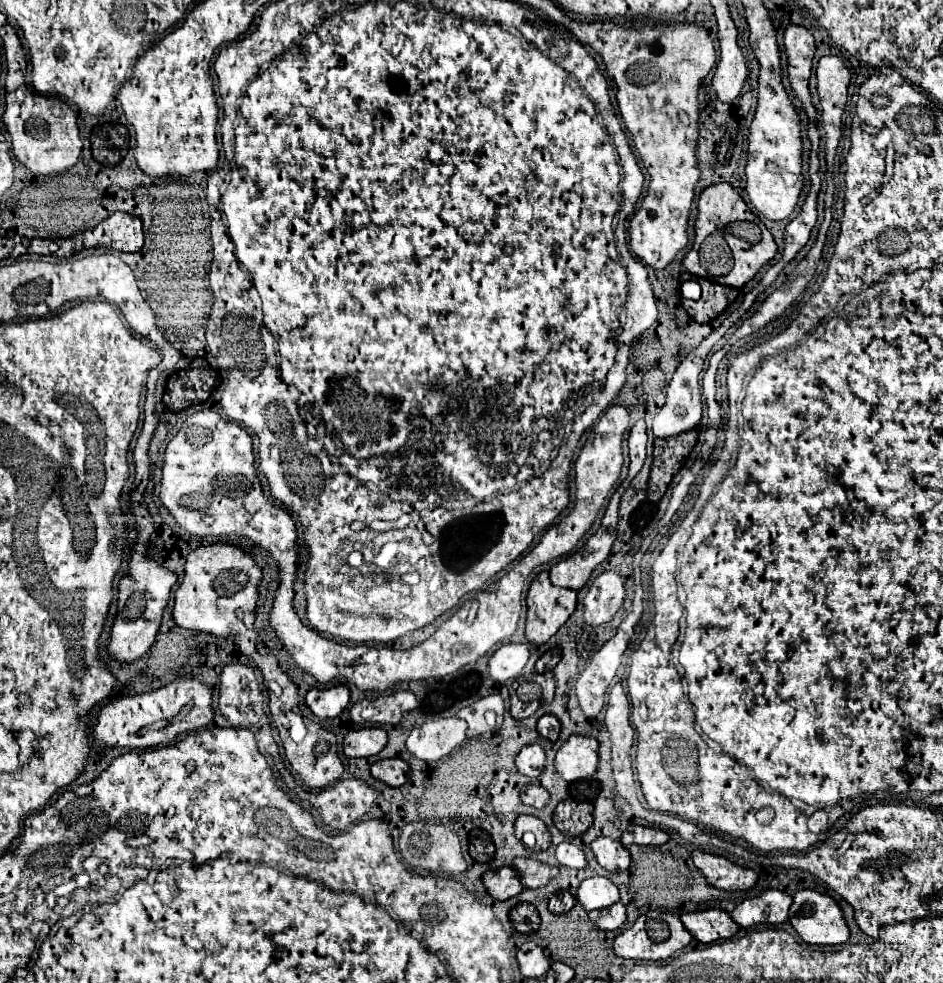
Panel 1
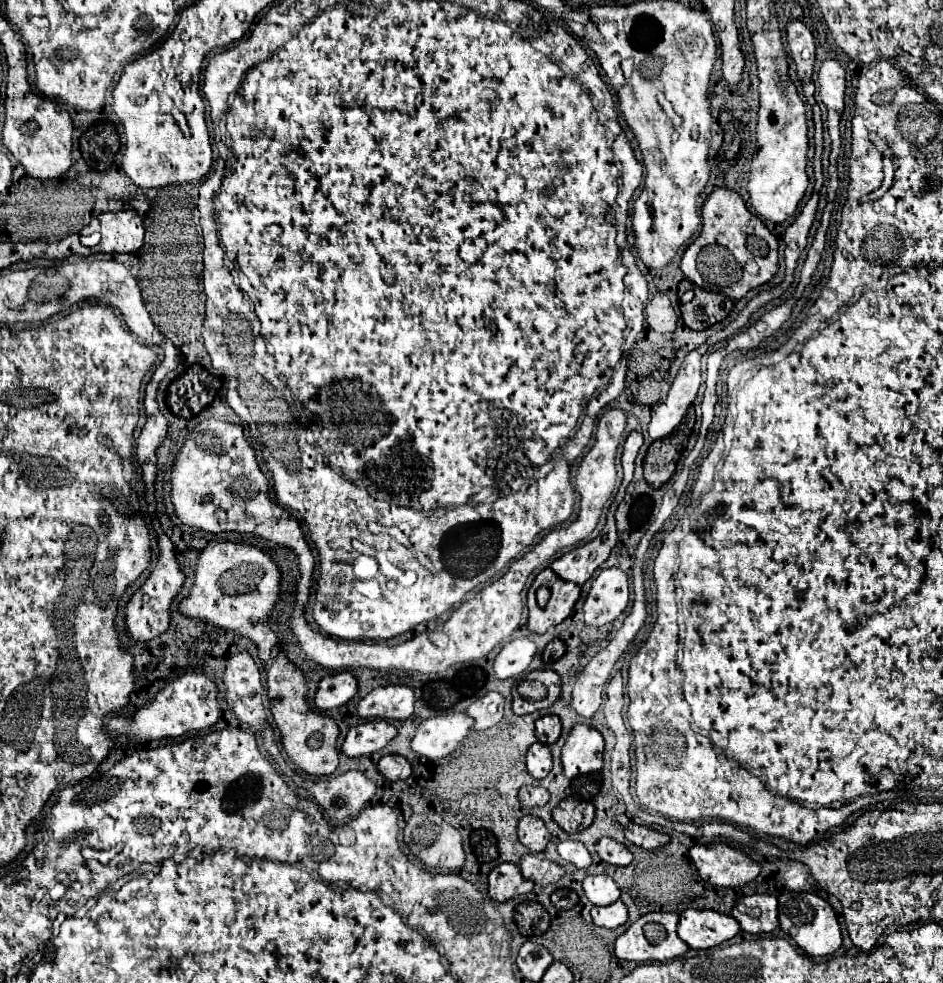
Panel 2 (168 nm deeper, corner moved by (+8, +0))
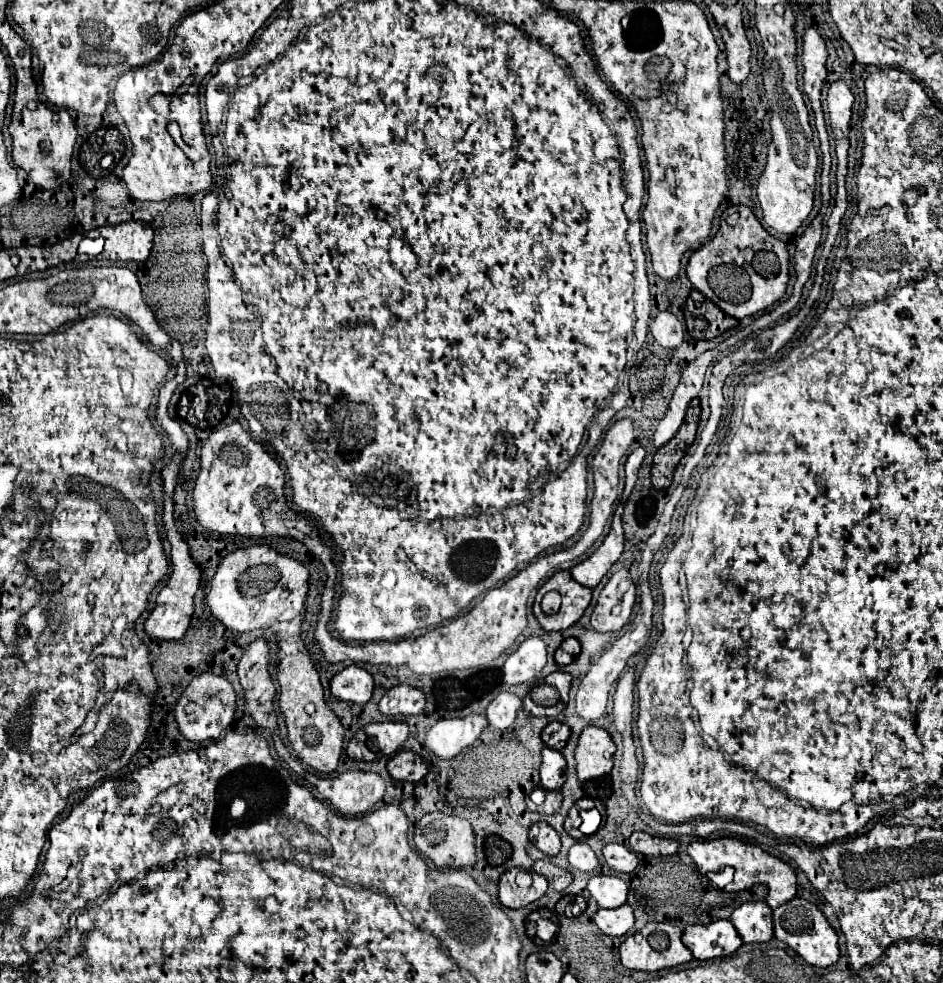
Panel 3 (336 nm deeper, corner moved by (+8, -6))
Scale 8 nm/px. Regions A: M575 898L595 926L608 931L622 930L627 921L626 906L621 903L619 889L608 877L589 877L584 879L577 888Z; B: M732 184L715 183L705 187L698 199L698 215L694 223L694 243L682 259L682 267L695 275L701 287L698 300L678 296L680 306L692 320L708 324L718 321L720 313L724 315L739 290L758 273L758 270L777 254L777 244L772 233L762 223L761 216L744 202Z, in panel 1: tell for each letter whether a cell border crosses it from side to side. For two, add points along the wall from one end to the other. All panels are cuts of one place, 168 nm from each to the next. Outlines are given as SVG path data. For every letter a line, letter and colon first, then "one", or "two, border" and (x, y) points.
A: two, border (619, 900), (603, 908), (593, 909), (588, 912)
B: two, border (697, 276), (705, 277), (719, 284), (734, 286), (738, 290)

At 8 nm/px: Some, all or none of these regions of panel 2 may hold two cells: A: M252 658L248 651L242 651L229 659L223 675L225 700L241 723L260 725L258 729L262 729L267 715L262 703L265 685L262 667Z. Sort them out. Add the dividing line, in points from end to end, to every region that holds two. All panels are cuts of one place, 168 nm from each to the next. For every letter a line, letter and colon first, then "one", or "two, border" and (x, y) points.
A: one

